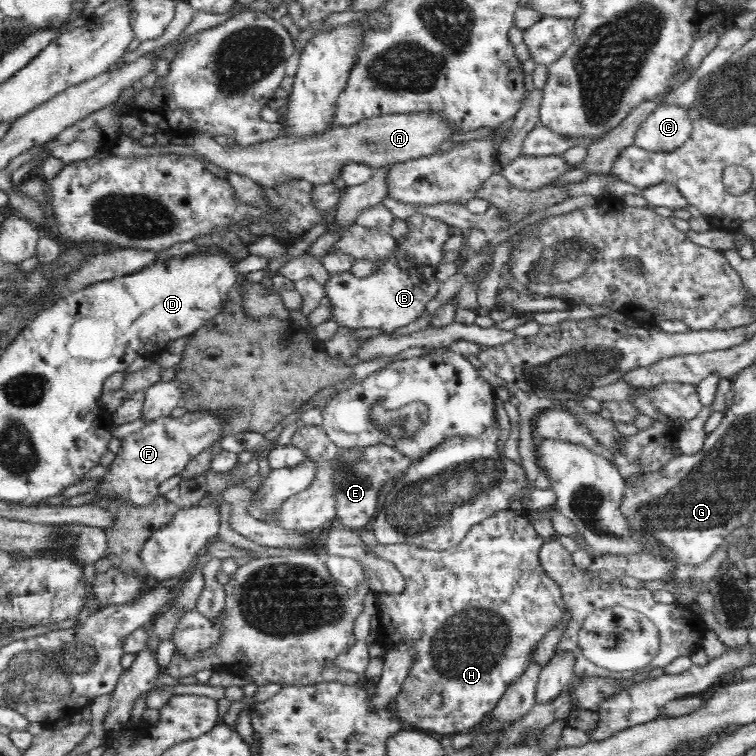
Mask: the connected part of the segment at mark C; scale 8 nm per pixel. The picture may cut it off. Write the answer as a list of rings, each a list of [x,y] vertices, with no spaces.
[[[658,105],[639,124],[634,144],[648,152],[674,152],[692,134],[693,119],[686,108]]]

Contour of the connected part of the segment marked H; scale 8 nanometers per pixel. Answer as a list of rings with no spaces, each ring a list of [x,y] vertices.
[[[508,507],[504,510],[495,512],[486,520],[477,523],[469,530],[469,534],[456,547],[446,550],[424,549],[416,544],[378,544],[375,548],[375,555],[380,560],[386,560],[404,575],[406,579],[406,590],[402,594],[390,595],[384,591],[375,593],[375,609],[379,618],[378,630],[379,637],[376,643],[381,645],[385,654],[388,650],[396,650],[402,644],[411,648],[411,663],[408,676],[403,680],[399,693],[393,699],[391,704],[392,713],[395,714],[408,729],[432,731],[441,735],[458,734],[468,732],[476,725],[483,724],[498,701],[502,698],[505,690],[520,678],[520,675],[528,668],[528,663],[534,655],[537,642],[548,632],[563,615],[566,604],[561,597],[559,586],[544,572],[539,563],[539,550],[544,544],[542,536],[538,536],[536,530],[530,524],[527,513],[514,511],[514,508]]]

